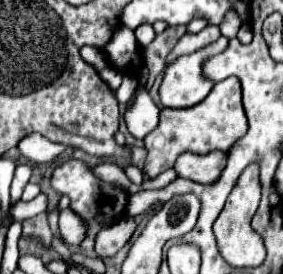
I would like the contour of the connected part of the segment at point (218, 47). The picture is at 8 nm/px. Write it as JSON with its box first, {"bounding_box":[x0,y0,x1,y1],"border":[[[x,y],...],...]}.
{"bounding_box":[160,37,228,109],"border":[[[220,37],[214,45],[184,55],[168,65],[160,85],[160,103],[170,109],[188,109],[204,101],[214,87],[214,81],[204,75],[204,63],[226,47],[228,39]]]}

